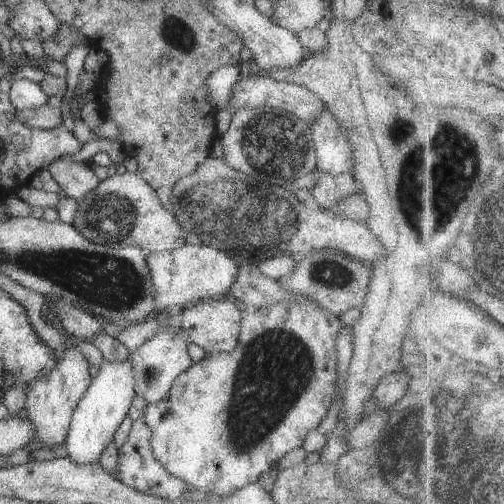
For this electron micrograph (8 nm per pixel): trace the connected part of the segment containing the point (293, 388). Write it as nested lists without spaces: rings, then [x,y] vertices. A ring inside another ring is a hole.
[[[278,301],[277,303],[255,310],[250,309],[244,313],[241,320],[239,342],[234,350],[225,353],[206,353],[202,360],[193,362],[190,368],[187,368],[176,377],[173,387],[160,403],[148,403],[144,410],[145,416],[143,420],[152,429],[150,444],[155,457],[171,475],[185,480],[191,487],[206,491],[217,497],[227,497],[247,484],[256,483],[258,478],[262,476],[262,473],[276,467],[279,460],[287,452],[303,446],[308,432],[317,428],[321,420],[327,416],[330,406],[334,405],[338,391],[336,336],[338,336],[338,332],[340,332],[343,326],[344,323],[340,320],[339,315],[335,315],[329,310],[322,308],[322,306],[317,305],[314,301]]]

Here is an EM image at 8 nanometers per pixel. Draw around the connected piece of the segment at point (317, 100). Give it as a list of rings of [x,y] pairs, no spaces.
[[[262,73],[256,77],[239,78],[232,88],[227,106],[232,115],[240,109],[251,109],[256,106],[274,107],[278,111],[286,111],[291,115],[296,115],[308,124],[312,124],[319,117],[322,109],[326,109],[323,100],[308,88],[286,81],[275,81],[270,77],[263,76]]]

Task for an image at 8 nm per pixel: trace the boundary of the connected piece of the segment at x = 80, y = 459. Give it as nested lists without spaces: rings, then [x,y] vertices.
[[[130,359],[103,361],[95,375],[74,409],[64,442],[68,457],[79,465],[100,463],[101,452],[113,441],[116,430],[128,415],[130,404],[135,398],[135,376]]]

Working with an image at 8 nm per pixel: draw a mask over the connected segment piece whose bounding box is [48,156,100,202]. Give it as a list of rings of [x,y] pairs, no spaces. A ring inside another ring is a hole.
[[[70,156],[54,159],[48,169],[58,182],[61,194],[75,198],[77,202],[100,182],[90,163],[72,161]]]

